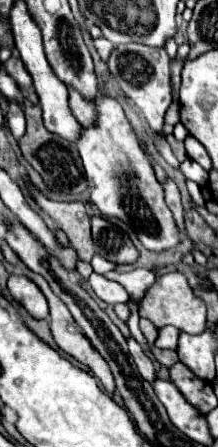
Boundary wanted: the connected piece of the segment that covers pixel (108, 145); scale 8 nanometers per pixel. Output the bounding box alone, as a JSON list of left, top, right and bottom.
[76,97,182,253]

